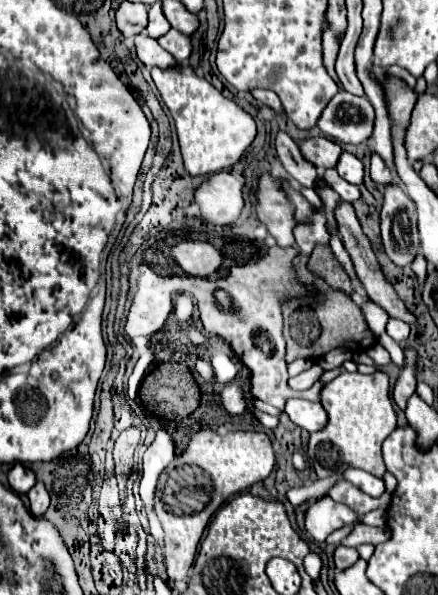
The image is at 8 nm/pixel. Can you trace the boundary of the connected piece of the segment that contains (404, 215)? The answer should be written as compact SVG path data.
M390 183L384 187L384 207L380 215L386 255L398 267L410 265L420 253L420 237L416 227L416 207L400 185Z

